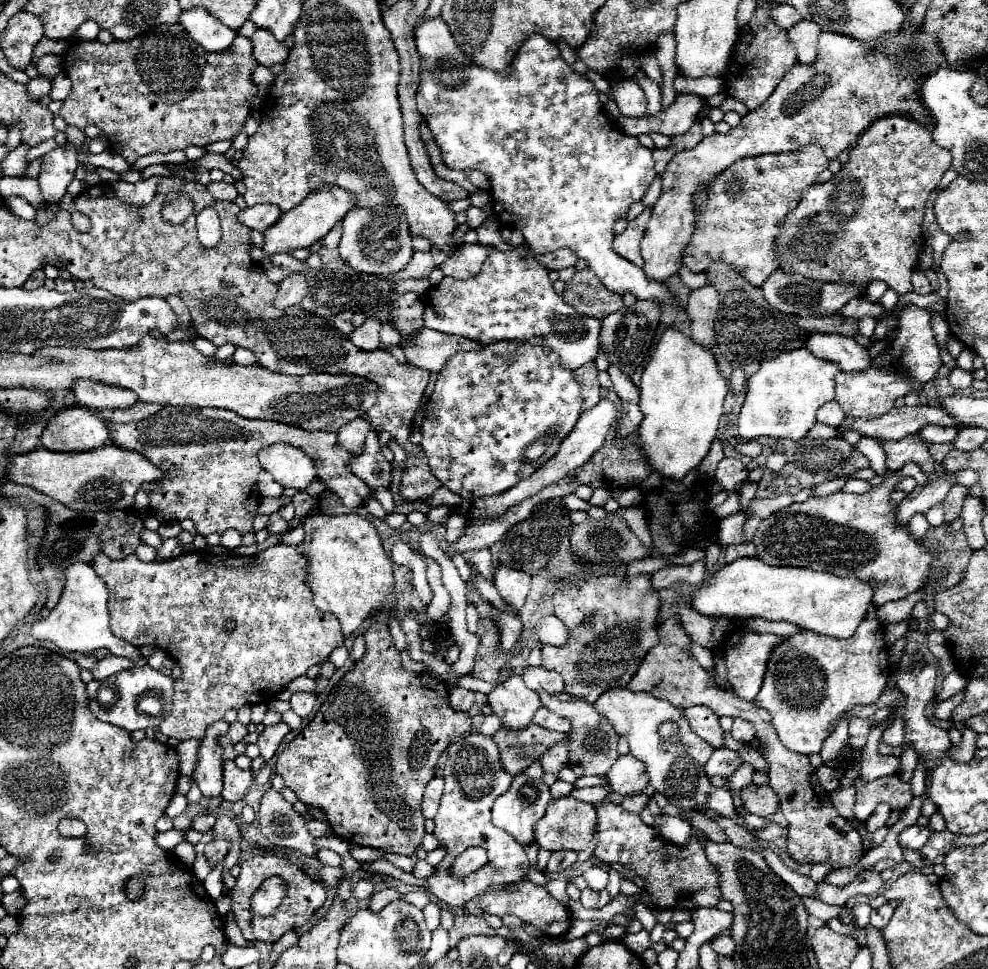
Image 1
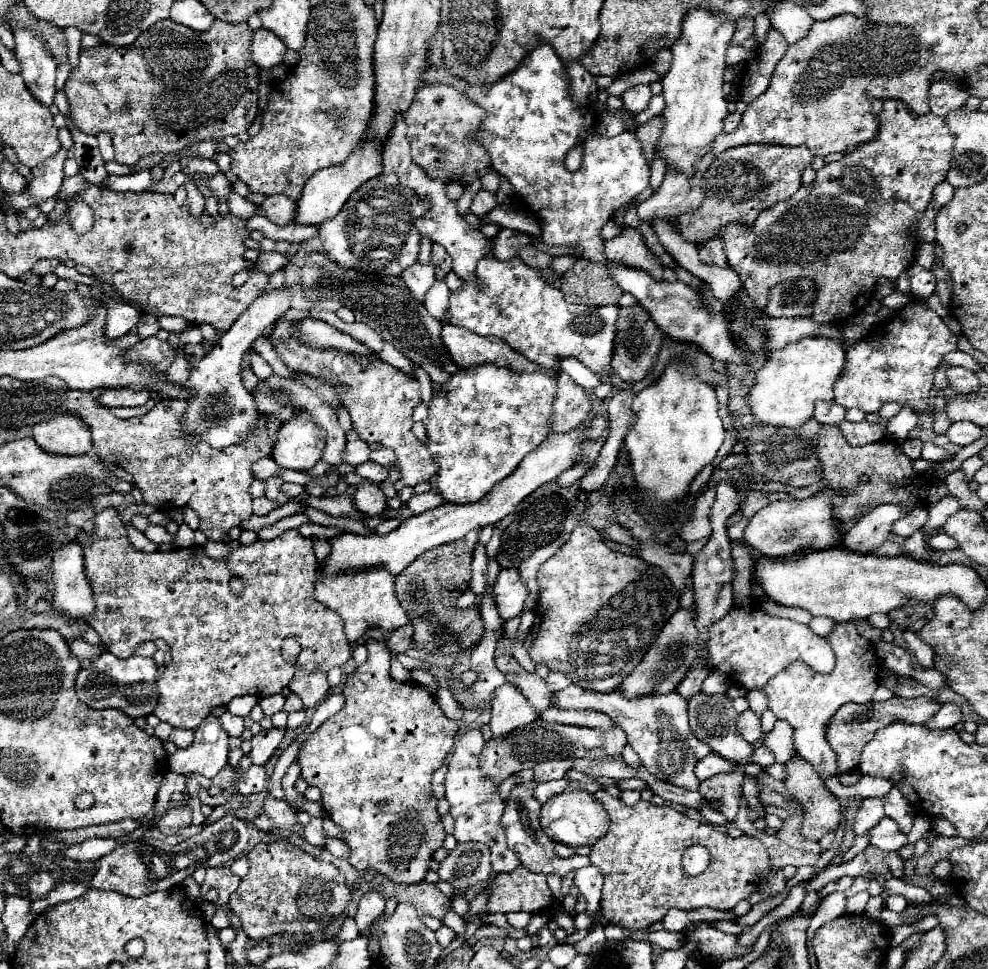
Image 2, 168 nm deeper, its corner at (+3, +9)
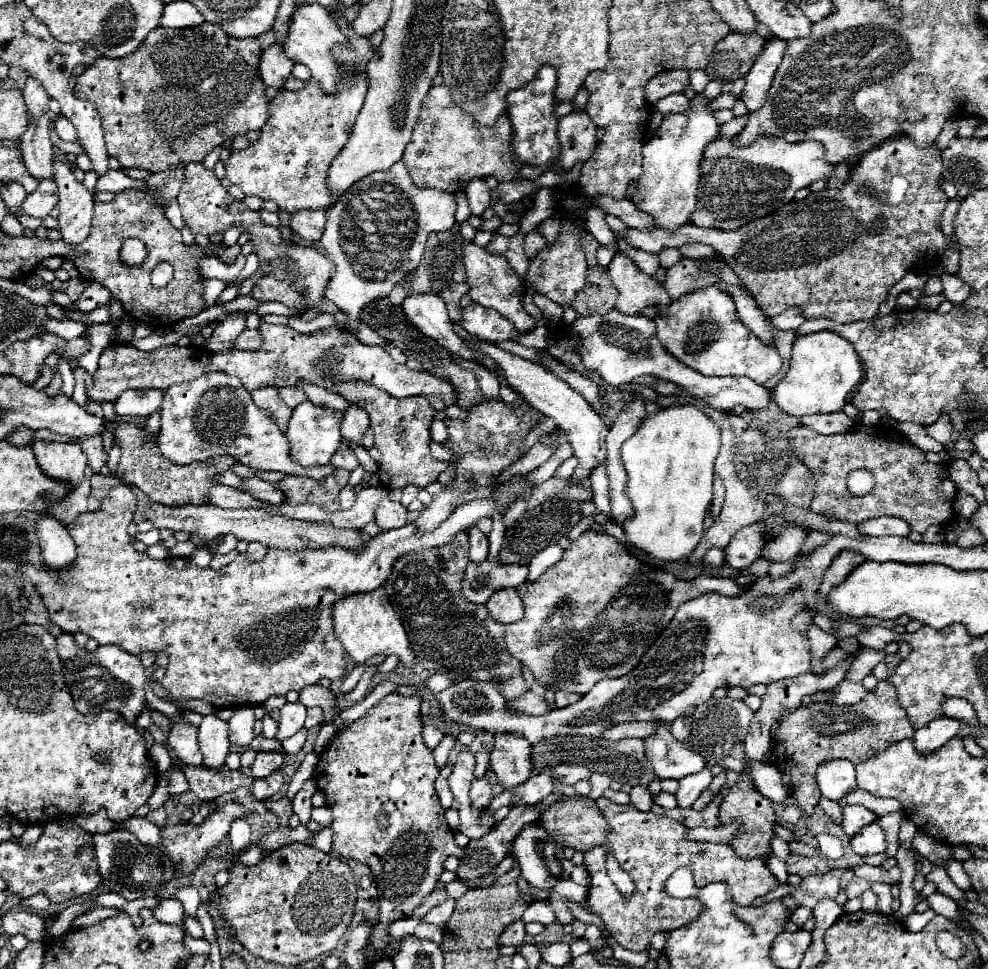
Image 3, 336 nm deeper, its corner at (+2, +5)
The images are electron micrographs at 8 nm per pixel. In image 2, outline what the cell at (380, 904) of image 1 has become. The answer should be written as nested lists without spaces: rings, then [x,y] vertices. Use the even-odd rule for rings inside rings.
[[[369,890],[363,894],[361,902],[359,902],[359,908],[357,908],[357,914],[355,914],[355,922],[357,922],[357,930],[365,930],[371,926],[371,922],[383,914],[385,910],[385,898],[381,892],[375,892],[375,890]]]

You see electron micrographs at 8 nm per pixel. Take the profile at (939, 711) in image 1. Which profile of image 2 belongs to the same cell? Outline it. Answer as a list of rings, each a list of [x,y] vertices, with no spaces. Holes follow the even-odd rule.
[[[893,696],[885,702],[867,702],[867,704],[849,702],[849,704],[841,706],[841,710],[837,710],[837,714],[831,718],[829,728],[827,728],[827,740],[837,754],[837,774],[847,774],[857,768],[863,746],[869,742],[869,738],[873,738],[873,734],[879,728],[883,728],[895,720],[905,720],[909,724],[925,724],[929,718],[933,718],[933,714],[939,708],[941,708],[941,702],[937,698],[929,698],[929,696],[919,696],[913,700]]]

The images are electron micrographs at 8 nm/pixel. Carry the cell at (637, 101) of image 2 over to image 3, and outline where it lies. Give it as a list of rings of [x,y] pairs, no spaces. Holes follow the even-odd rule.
[[[686,70],[662,72],[646,84],[646,100],[650,104],[656,104],[660,98],[664,98],[668,94],[684,94],[688,86],[690,86],[690,82],[688,82]]]

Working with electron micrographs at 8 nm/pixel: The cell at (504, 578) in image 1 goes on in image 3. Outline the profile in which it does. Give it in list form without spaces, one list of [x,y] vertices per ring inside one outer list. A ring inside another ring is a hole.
[[[504,588],[498,590],[490,596],[490,600],[486,602],[486,608],[490,612],[490,616],[500,622],[500,624],[512,624],[518,622],[524,616],[524,606],[520,596],[516,594],[516,590],[512,588]]]

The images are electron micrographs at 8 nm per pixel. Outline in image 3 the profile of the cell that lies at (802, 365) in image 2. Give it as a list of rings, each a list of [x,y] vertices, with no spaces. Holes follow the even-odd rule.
[[[822,330],[800,336],[792,346],[790,370],[772,390],[774,402],[790,416],[840,412],[864,378],[864,366],[854,346],[836,332]]]

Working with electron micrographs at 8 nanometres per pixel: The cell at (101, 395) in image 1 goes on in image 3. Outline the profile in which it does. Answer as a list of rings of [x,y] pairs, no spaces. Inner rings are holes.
[[[126,390],[114,402],[114,408],[120,416],[140,416],[148,418],[162,404],[164,390]]]

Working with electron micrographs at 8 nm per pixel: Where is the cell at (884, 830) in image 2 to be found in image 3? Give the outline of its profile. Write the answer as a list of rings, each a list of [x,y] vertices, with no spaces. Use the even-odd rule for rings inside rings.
[[[872,822],[870,826],[864,826],[862,830],[858,830],[858,834],[854,834],[854,838],[850,838],[850,844],[856,854],[872,856],[886,850],[886,834],[878,826],[878,822]]]

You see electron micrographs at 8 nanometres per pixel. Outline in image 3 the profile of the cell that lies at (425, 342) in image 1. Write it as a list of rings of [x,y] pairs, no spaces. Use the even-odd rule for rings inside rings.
[[[470,342],[470,346],[486,356],[490,356],[494,362],[496,362],[496,368],[498,372],[508,380],[508,384],[520,392],[524,396],[524,400],[536,408],[538,412],[542,412],[544,416],[550,416],[554,418],[556,426],[560,426],[570,442],[572,442],[572,448],[574,448],[574,456],[578,456],[578,468],[574,470],[574,478],[576,480],[586,480],[590,476],[590,472],[606,460],[606,434],[608,434],[608,426],[604,424],[604,420],[592,410],[592,406],[578,394],[574,392],[566,382],[562,382],[560,378],[556,378],[552,372],[548,372],[546,368],[542,368],[540,364],[536,362],[530,362],[530,360],[524,360],[520,356],[514,356],[494,344],[474,344]]]

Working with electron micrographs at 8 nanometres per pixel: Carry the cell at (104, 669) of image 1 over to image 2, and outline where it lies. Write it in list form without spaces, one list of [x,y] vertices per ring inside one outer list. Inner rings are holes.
[[[73,640],[73,642],[69,642],[69,648],[79,660],[95,660],[103,652],[101,646],[91,646],[85,640]]]

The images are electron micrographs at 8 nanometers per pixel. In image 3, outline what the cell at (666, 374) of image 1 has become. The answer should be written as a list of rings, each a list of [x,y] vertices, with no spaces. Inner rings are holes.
[[[672,406],[654,416],[646,416],[638,432],[622,444],[622,462],[628,474],[628,498],[632,502],[634,516],[626,520],[626,542],[648,556],[648,566],[660,568],[666,562],[686,560],[704,534],[704,518],[712,502],[712,478],[714,460],[720,450],[718,426],[696,406]]]

